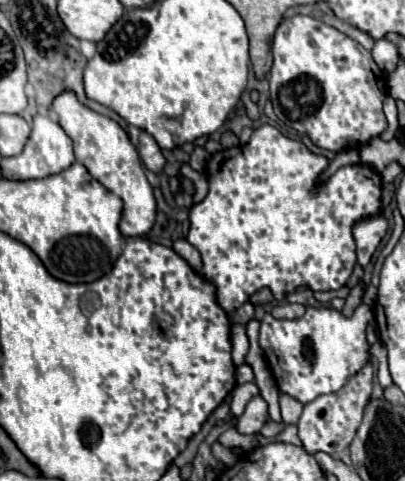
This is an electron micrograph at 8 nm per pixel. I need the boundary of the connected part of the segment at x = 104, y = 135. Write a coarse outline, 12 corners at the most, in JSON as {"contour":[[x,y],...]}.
{"contour":[[72,90],[50,110],[74,154],[122,198],[122,236],[156,218],[152,186],[126,130]]}

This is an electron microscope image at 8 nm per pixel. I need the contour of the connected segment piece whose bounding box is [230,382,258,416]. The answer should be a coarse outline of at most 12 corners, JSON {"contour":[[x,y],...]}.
{"contour":[[246,382],[232,392],[230,410],[234,416],[258,394],[256,382]]}

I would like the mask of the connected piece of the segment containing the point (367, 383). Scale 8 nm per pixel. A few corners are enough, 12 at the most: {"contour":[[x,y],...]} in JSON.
{"contour":[[368,362],[298,420],[306,452],[350,446],[370,402]]}

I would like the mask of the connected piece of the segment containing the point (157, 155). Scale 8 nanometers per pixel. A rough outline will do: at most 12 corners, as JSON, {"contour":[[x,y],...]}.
{"contour":[[144,130],[138,136],[138,152],[144,166],[160,172],[166,160],[160,146]]}

